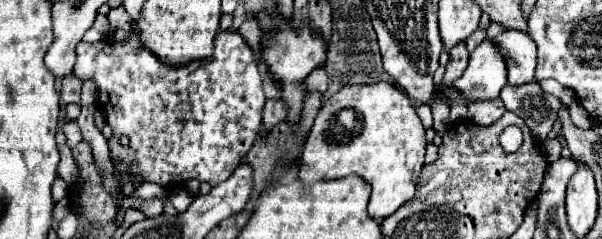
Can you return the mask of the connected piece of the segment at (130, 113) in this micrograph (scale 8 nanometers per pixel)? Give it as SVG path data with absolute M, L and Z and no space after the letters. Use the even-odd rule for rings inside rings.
M131 29L123 41L105 37L97 43L79 43L73 73L81 81L89 79L97 85L97 107L113 129L113 135L109 137L111 159L139 183L157 183L171 189L179 181L199 179L219 185L241 165L261 131L265 107L261 75L251 47L237 31L219 31L209 59L167 65L143 47L139 33ZM123 135L129 137L129 147L119 143L119 137Z

